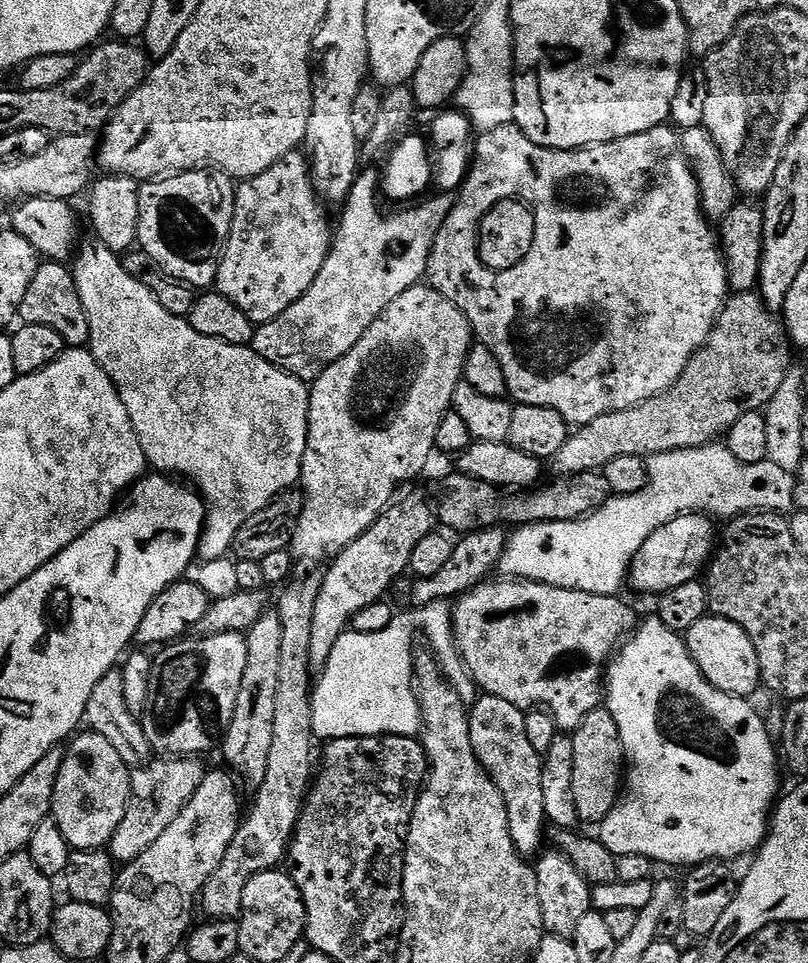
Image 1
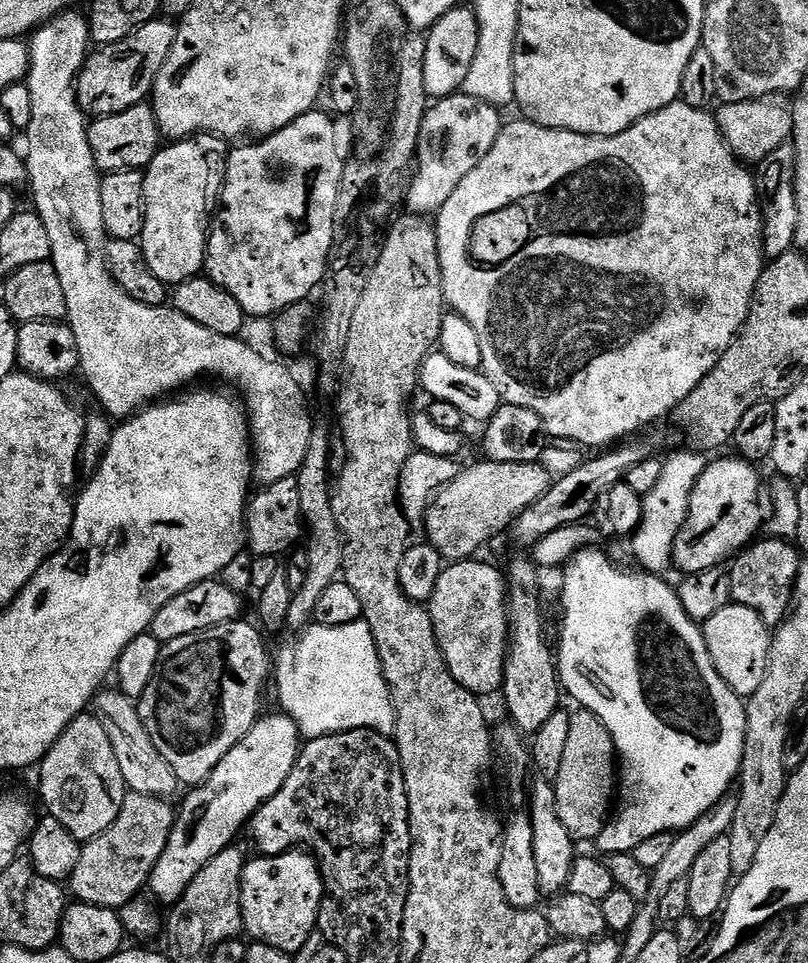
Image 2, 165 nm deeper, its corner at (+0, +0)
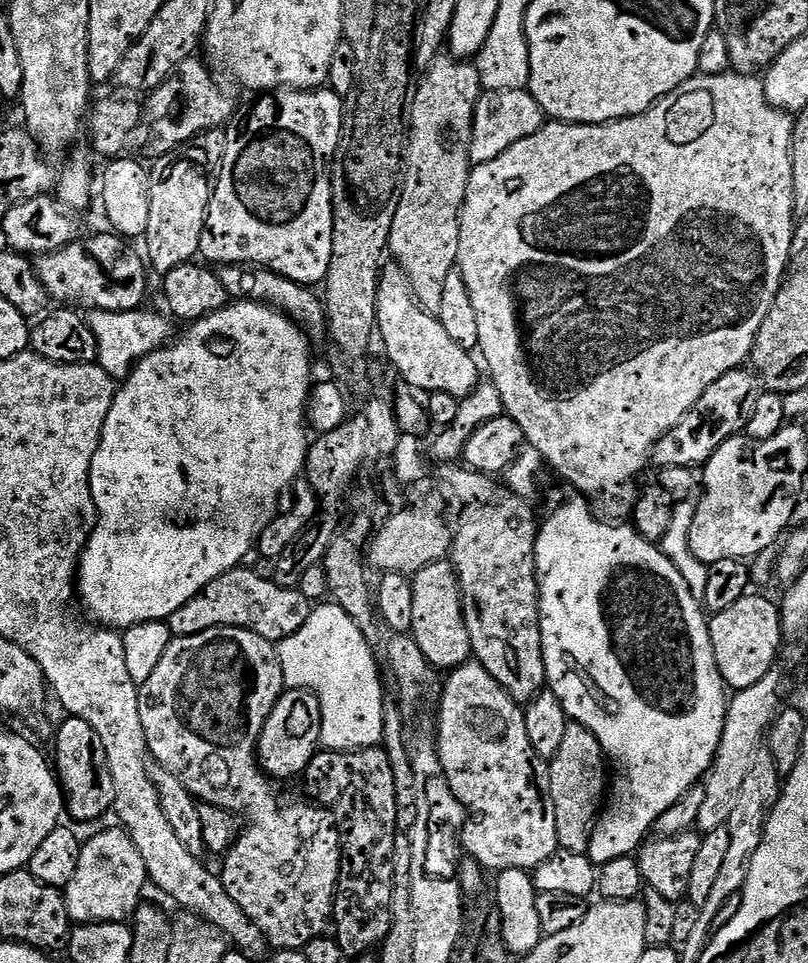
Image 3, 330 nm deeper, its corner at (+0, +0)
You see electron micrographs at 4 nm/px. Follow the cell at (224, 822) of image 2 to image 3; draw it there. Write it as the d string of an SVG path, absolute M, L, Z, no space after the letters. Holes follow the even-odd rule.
M288 690L280 701L272 708L268 721L260 735L258 745L258 763L269 777L277 776L280 780L288 780L291 776L299 777L318 751L320 744L320 727L322 726L322 710L320 699L307 690Z

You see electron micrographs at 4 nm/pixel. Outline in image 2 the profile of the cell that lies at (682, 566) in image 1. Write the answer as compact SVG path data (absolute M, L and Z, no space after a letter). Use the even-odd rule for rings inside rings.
M731 459L716 460L713 464L711 461L696 484L696 491L692 493L692 504L688 508L688 517L672 547L672 563L677 569L681 568L681 573L691 574L719 568L725 562L731 561L761 535L760 527L769 519L772 497L766 484L764 488L764 480L760 477L759 470L756 469L759 467L747 460Z

